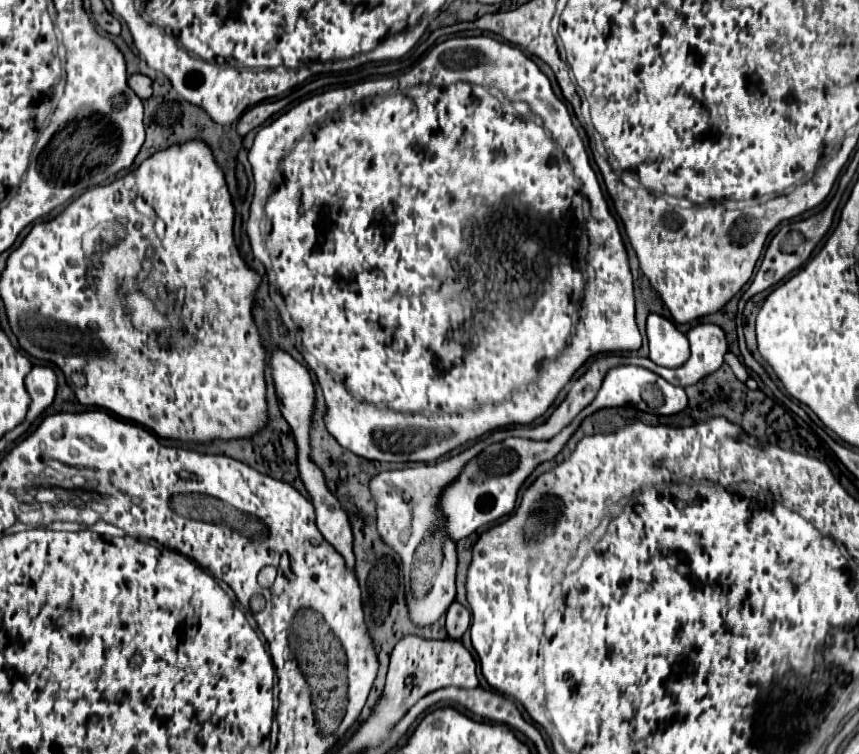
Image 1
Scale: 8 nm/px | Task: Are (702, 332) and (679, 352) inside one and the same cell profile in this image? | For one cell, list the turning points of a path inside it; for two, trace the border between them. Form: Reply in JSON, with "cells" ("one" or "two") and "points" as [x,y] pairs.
{"cells":"two","points":[[651,361],[666,368],[681,367],[690,357],[690,345],[686,335]]}

